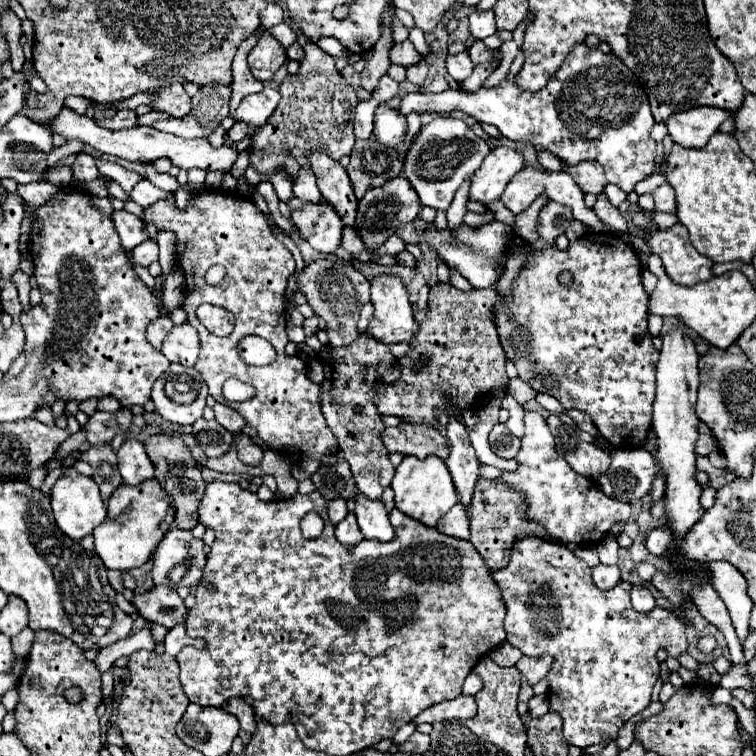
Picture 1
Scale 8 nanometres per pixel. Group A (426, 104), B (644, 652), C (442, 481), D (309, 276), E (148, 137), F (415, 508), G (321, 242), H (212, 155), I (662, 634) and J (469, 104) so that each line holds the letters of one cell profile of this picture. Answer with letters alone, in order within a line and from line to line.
A J
B I
C F
D
E H
G

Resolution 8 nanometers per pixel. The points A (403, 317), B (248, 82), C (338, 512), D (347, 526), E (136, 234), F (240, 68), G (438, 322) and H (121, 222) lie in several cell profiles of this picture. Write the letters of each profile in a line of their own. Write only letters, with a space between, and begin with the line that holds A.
A
B F
C
D
E H
G

